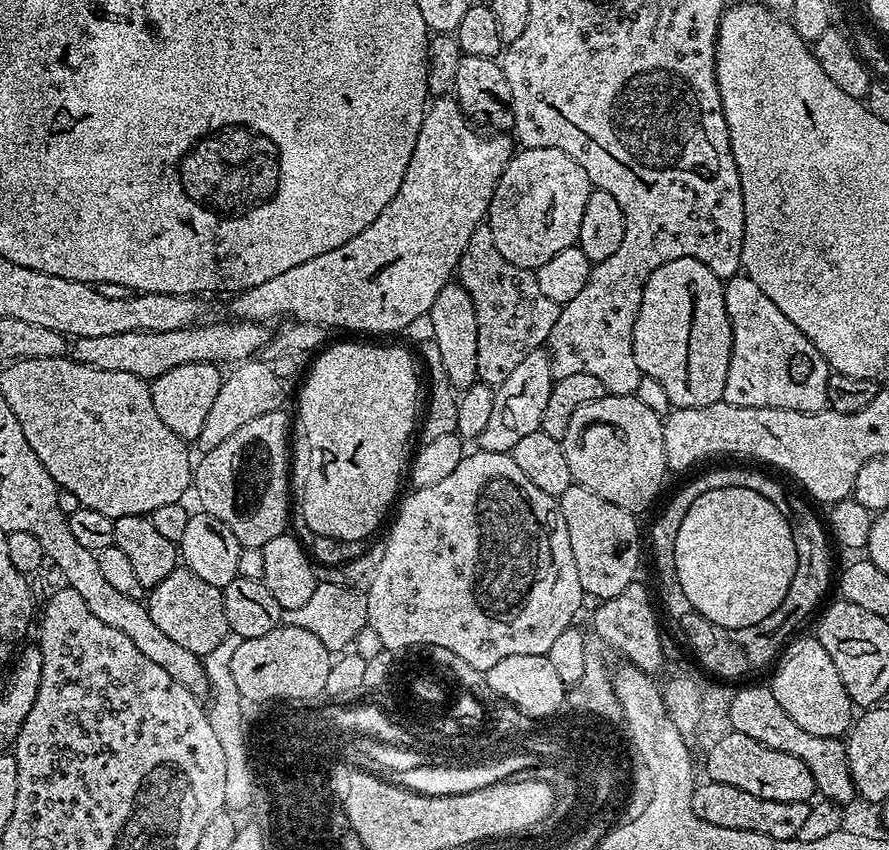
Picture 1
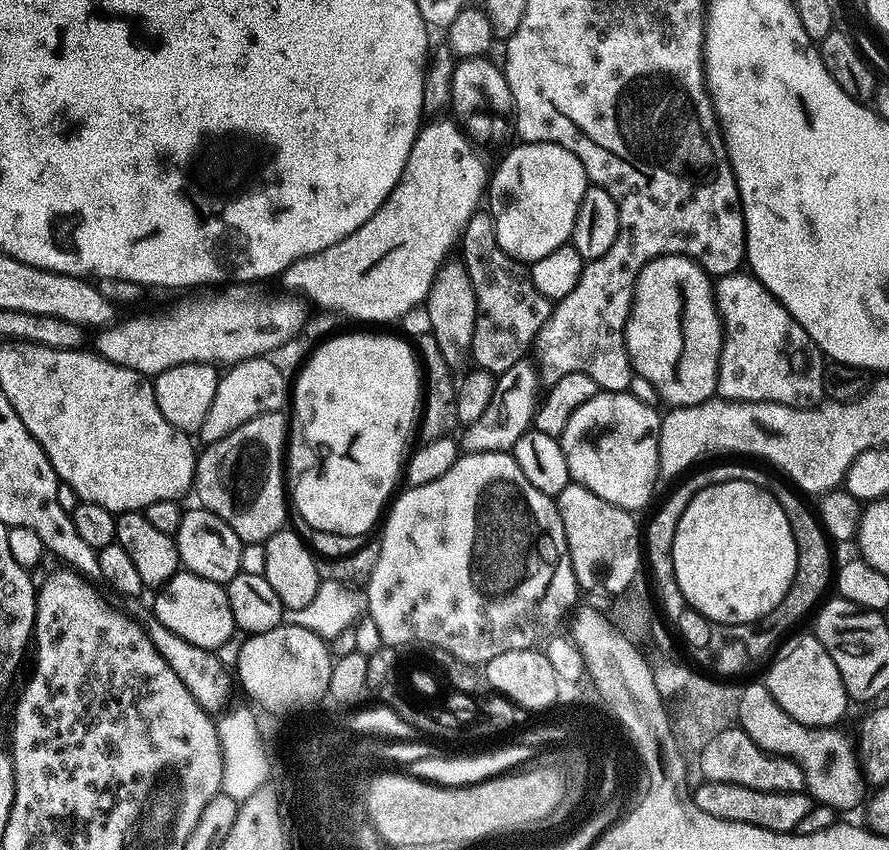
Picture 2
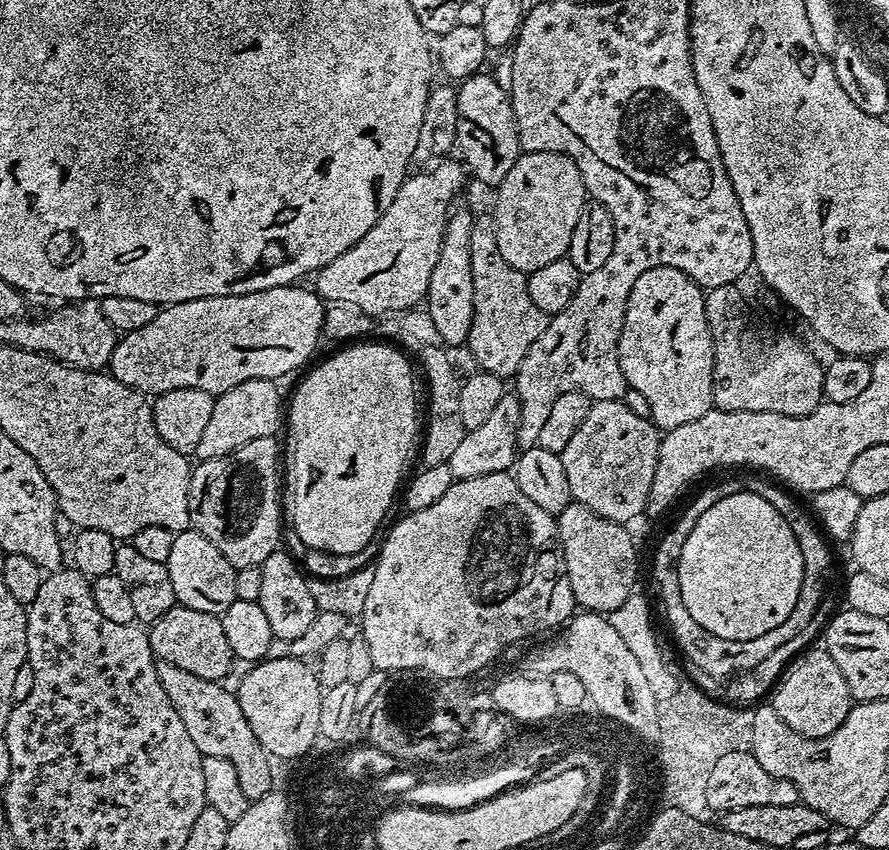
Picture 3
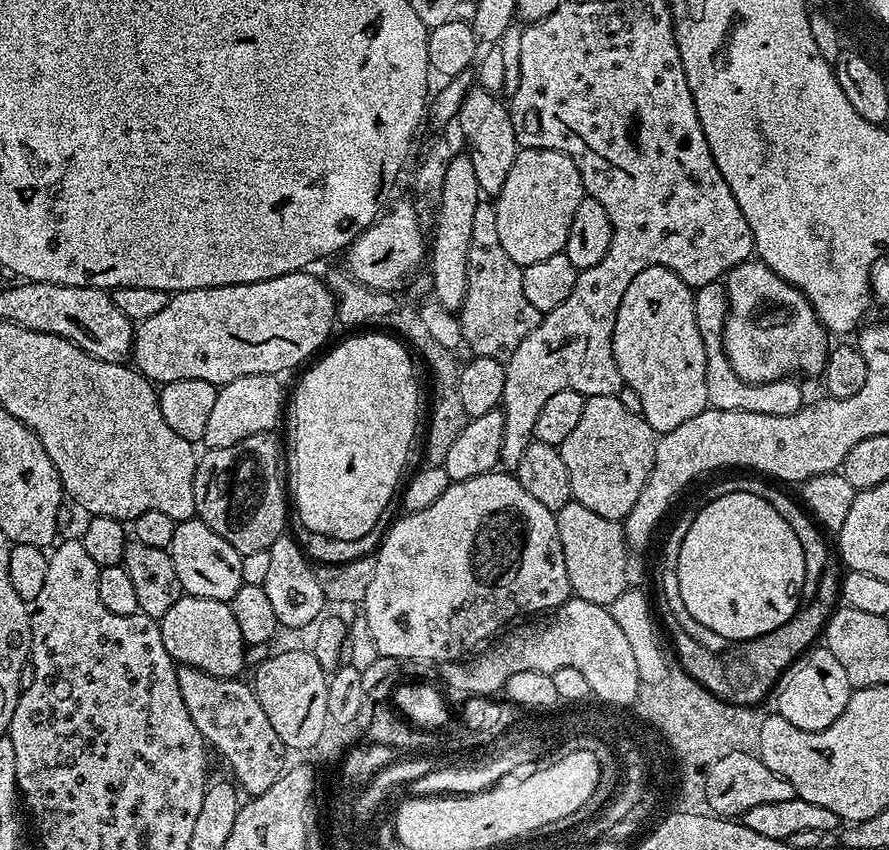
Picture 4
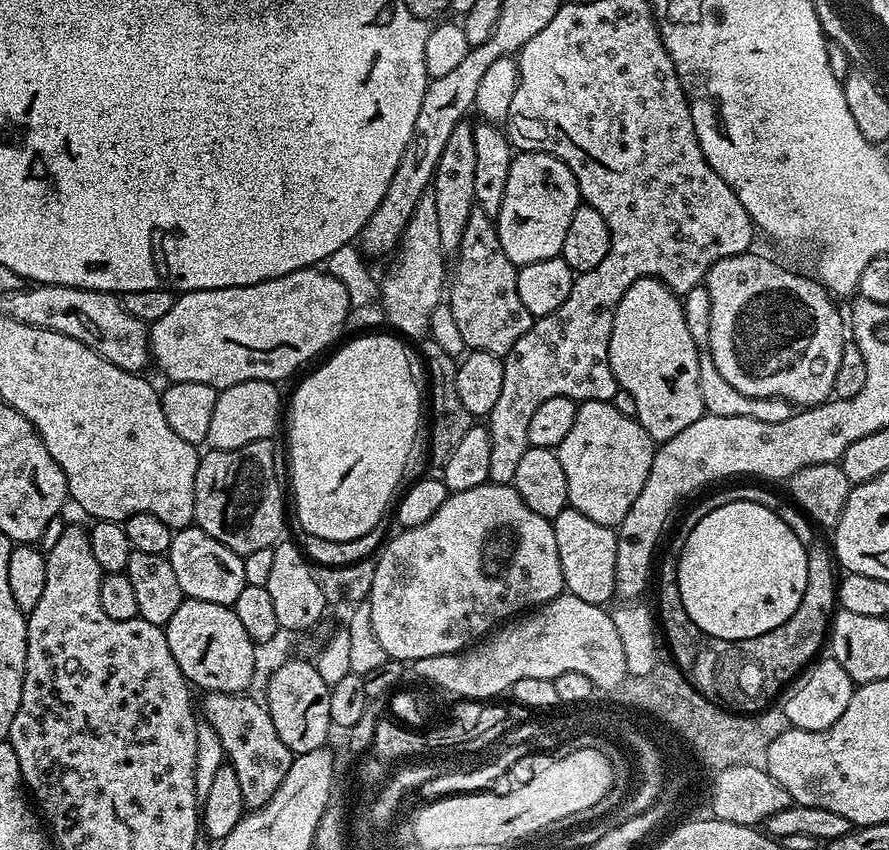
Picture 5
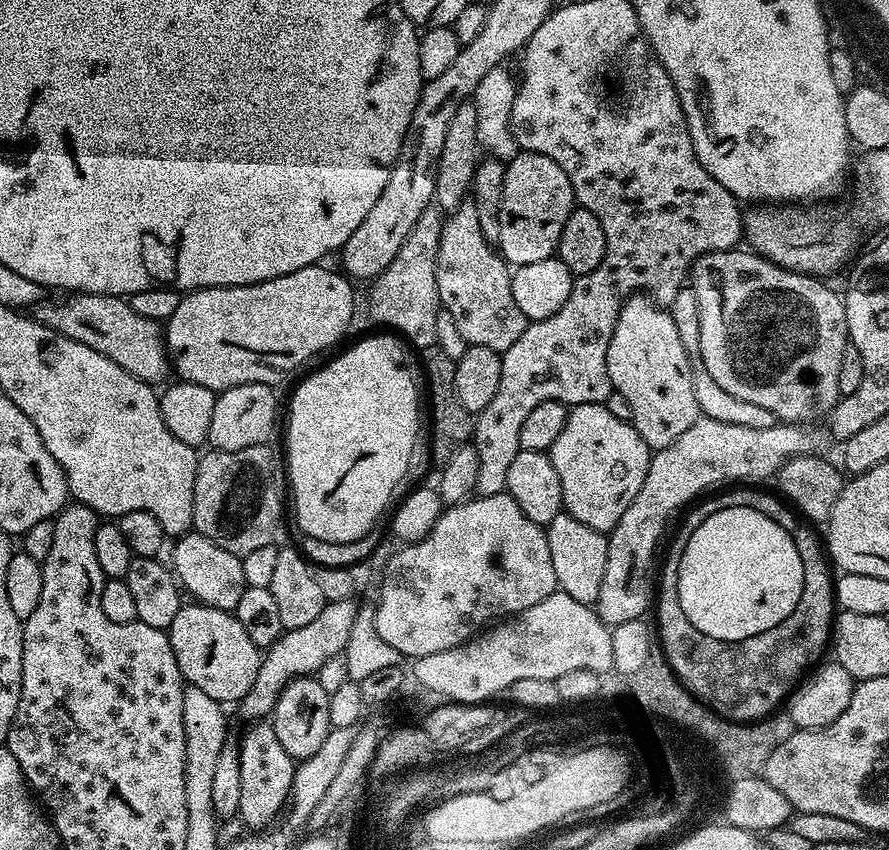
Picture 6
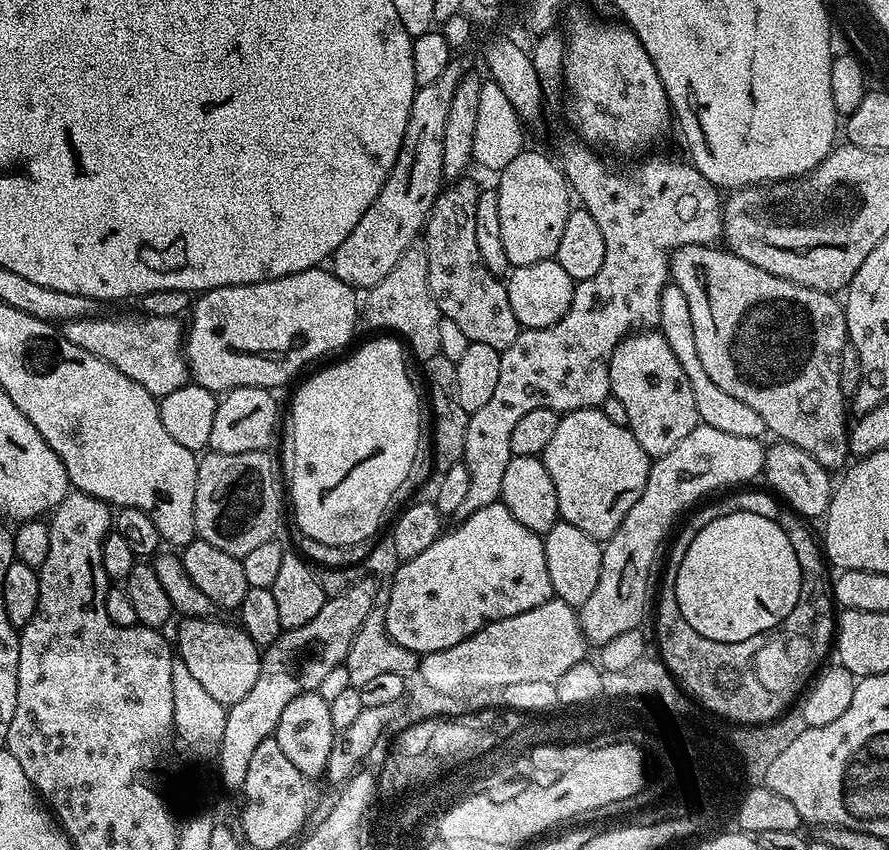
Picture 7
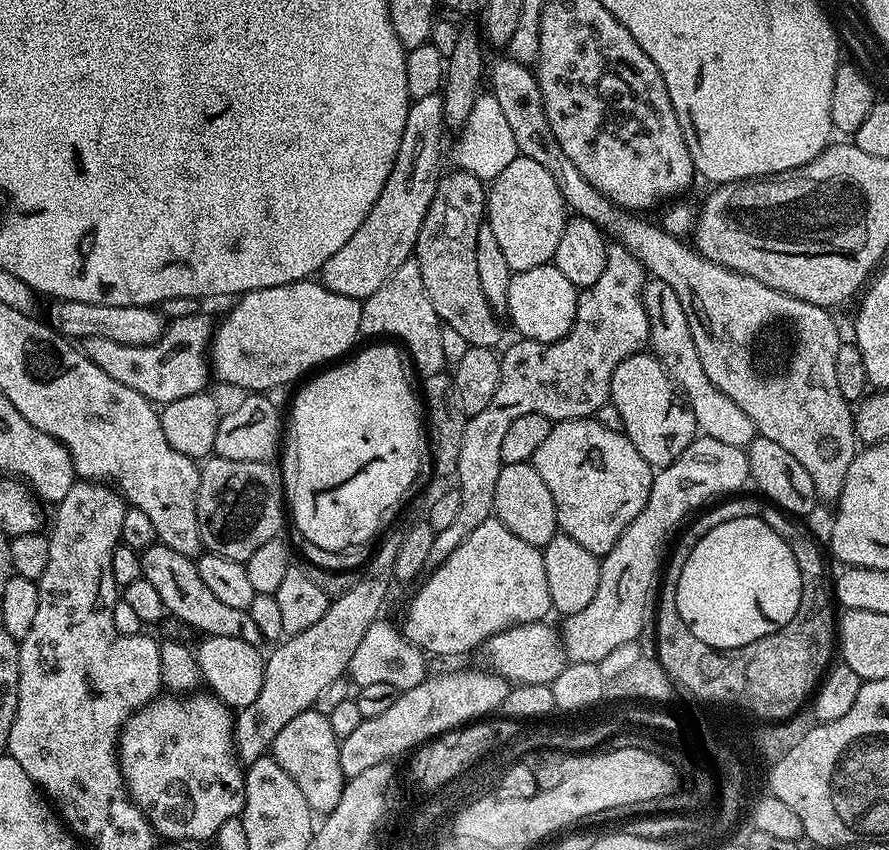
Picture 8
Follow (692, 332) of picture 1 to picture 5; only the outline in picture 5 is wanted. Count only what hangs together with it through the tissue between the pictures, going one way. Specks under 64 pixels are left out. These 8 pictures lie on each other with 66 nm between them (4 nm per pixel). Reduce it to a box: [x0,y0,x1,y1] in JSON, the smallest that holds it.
[608,276,705,442]

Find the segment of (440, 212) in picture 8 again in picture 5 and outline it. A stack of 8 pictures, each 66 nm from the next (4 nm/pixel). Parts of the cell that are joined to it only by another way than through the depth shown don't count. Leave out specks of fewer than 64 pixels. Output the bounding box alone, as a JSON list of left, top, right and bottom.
[446,206,534,357]

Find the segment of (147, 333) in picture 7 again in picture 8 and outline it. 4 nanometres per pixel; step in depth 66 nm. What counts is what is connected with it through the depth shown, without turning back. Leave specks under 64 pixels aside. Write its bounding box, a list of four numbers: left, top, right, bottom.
[82,314,214,404]

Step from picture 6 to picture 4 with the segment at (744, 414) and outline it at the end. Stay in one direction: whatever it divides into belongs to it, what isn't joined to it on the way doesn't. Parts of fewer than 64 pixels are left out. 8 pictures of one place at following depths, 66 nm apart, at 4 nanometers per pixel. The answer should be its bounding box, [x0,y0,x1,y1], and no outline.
[694,283,805,416]

